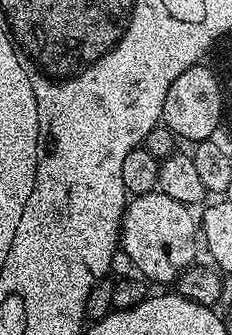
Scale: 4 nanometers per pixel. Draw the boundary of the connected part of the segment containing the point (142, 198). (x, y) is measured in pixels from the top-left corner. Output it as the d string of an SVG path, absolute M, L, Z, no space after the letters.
M159 191L133 196L125 204L124 218L120 220L119 248L123 256L125 253L136 264L135 272L141 278L168 287L183 269L189 269L197 260L198 217L192 213L195 212L189 206Z

